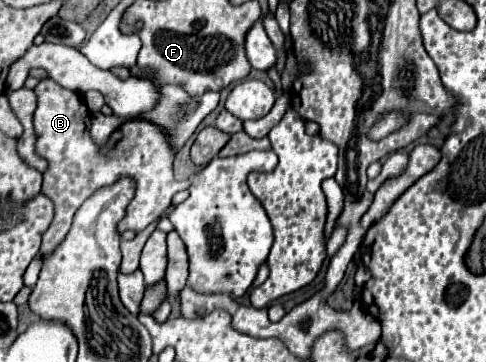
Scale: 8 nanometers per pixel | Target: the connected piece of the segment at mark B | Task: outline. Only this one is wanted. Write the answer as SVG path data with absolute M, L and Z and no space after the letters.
M44 79L40 85L36 85L34 93L38 97L38 107L34 111L36 155L48 161L42 191L48 193L48 197L54 203L54 219L50 229L42 237L40 253L50 255L50 251L54 251L54 247L58 247L64 241L66 233L70 231L76 209L96 189L104 185L112 185L118 177L130 175L138 183L134 199L126 209L126 217L118 225L120 233L126 229L134 233L144 231L170 207L170 199L176 191L189 188L190 180L177 181L172 175L172 161L176 157L176 151L164 127L154 125L148 119L126 121L124 125L120 125L120 129L116 129L110 135L106 145L96 147L88 135L90 129L88 107L84 99L78 97L78 93L60 87L52 79Z

